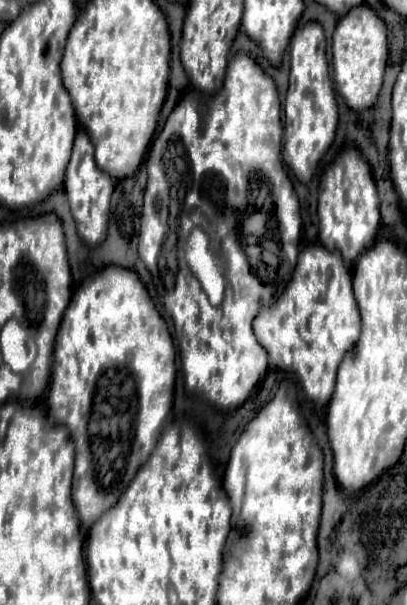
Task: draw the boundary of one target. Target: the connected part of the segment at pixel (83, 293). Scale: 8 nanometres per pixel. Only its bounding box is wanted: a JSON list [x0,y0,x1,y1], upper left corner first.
[48,267,176,531]

